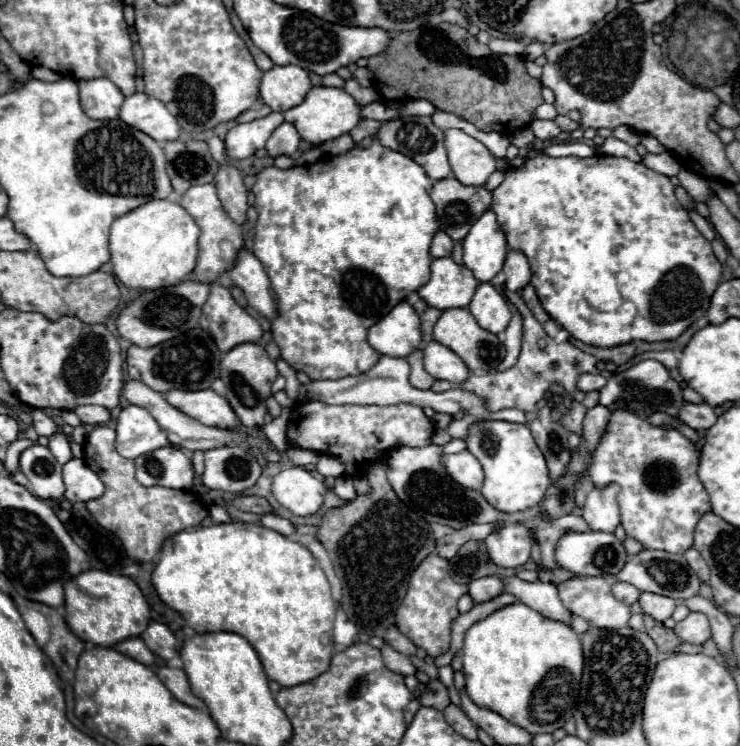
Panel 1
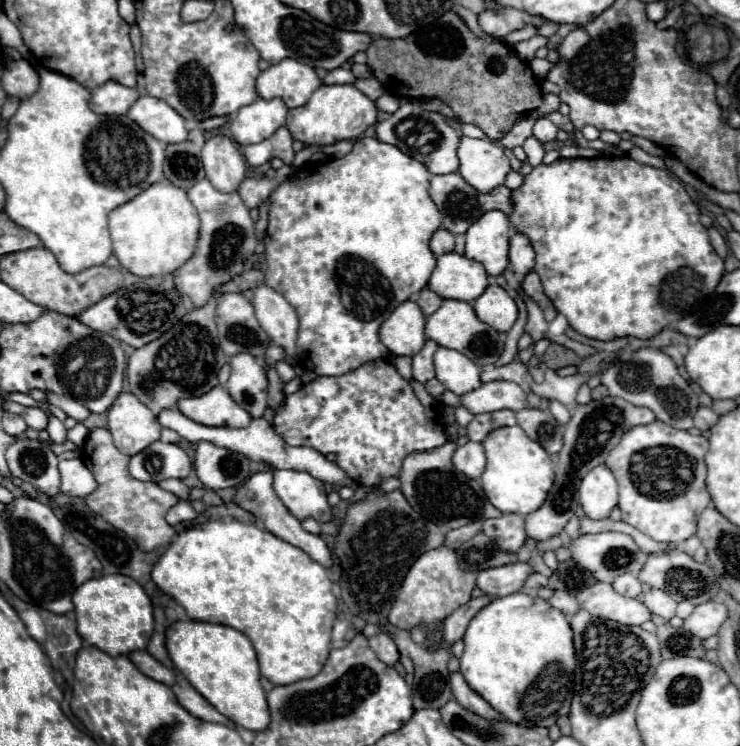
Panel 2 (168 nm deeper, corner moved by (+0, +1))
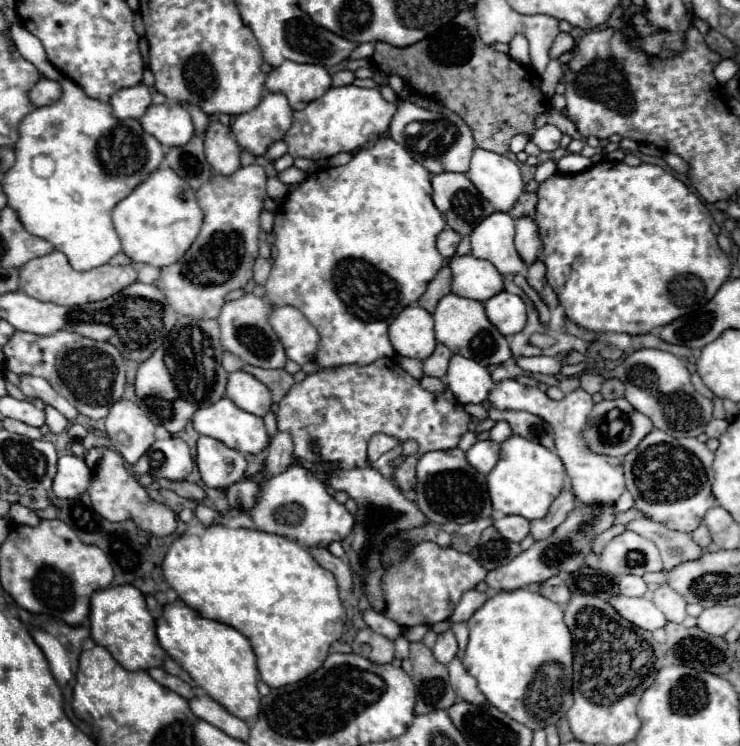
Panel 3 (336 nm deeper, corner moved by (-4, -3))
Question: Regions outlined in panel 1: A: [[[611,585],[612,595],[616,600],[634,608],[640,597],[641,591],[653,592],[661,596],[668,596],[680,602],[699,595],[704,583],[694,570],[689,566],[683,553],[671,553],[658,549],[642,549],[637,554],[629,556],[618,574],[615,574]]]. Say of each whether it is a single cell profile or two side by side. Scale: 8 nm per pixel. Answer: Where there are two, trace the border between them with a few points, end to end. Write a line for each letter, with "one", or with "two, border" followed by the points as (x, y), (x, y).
A: two, border (614, 581), (631, 583), (640, 591)

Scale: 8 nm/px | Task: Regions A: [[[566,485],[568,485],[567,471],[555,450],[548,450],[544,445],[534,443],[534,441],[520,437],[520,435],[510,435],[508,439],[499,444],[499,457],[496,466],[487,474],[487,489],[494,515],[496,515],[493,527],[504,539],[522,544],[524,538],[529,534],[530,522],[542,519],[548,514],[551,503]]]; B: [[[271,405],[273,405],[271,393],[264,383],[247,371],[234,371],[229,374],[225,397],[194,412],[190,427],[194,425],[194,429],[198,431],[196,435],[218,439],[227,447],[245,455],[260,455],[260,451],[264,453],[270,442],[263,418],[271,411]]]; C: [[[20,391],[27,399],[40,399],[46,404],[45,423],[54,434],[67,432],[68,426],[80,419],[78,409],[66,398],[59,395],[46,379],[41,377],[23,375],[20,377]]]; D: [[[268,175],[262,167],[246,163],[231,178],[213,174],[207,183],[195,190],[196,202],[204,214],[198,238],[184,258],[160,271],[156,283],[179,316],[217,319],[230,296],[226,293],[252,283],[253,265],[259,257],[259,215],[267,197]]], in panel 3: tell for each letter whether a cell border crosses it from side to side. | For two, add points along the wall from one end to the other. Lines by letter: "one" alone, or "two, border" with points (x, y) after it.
A: two, border (496, 517), (505, 514), (518, 514), (531, 521)
B: two, border (225, 397), (227, 396), (243, 410), (262, 418)
C: two, border (46, 406), (53, 406), (72, 422)
D: one

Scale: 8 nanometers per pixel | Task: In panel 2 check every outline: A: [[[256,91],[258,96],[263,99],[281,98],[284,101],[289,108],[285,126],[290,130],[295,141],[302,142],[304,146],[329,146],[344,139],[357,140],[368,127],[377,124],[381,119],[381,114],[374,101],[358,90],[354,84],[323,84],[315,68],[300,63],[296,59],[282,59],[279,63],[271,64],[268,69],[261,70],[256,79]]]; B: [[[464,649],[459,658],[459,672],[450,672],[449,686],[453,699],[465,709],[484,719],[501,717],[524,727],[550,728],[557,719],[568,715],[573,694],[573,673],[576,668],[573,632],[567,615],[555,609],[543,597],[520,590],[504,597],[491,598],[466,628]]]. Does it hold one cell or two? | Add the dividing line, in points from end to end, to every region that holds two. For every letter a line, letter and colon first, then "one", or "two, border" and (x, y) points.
A: two, border (322, 84), (303, 104), (289, 108)
B: two, border (459, 671), (463, 678), (502, 716)

